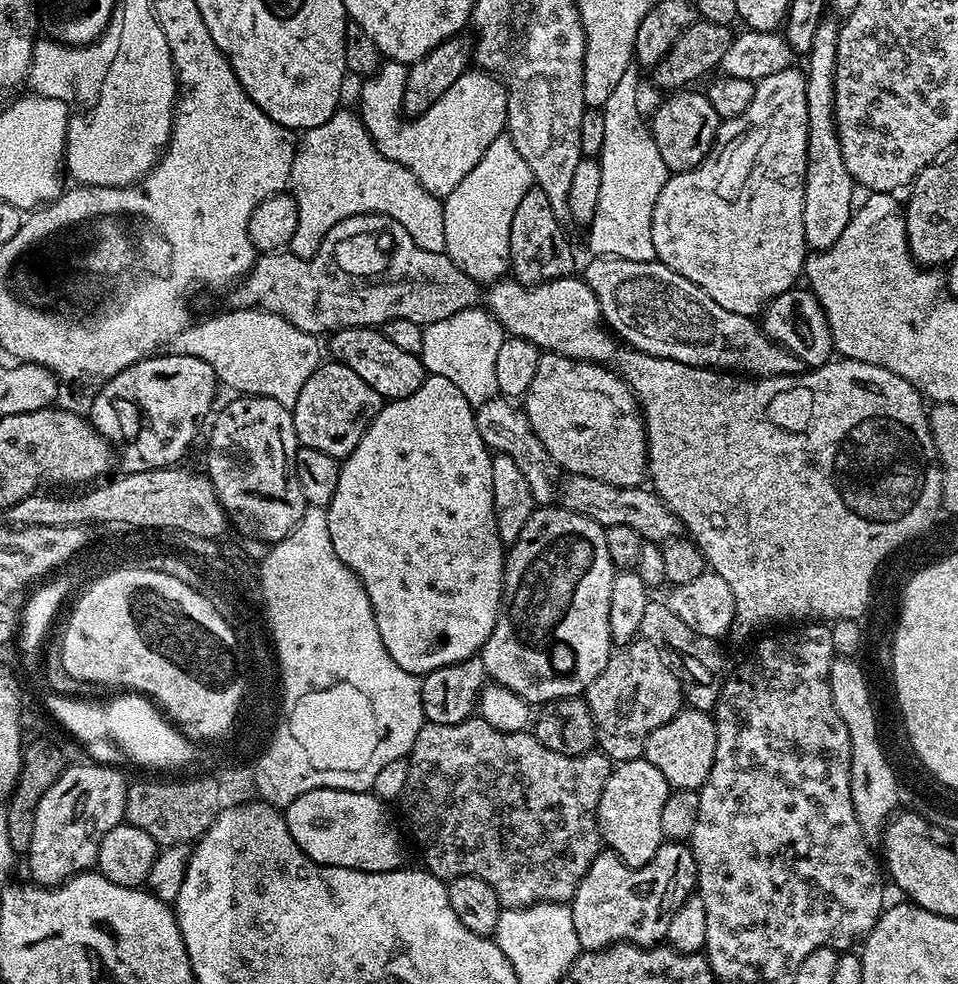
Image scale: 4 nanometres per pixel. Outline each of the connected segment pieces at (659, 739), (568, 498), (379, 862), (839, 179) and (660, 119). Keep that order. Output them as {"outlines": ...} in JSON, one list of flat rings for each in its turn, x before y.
{"outlines":[[[687,706,670,718,666,726,658,726,650,738,646,738,643,759,655,766,662,778,666,778,669,789,697,791,710,778,710,766,714,766,714,750,718,746,716,721,709,713]],[[565,475,558,485,558,500,563,507,568,508,574,514,582,514,591,520,597,520,605,528,610,526,630,526,640,535,641,541,663,545,666,540,675,540,681,535,682,525,670,509,662,502,662,498,652,491,651,487,623,488,622,486,610,486,606,482,598,482,598,478,586,478,585,476]],[[337,788,306,790,284,809,284,821,292,829,298,846,314,862,363,872,392,872,405,867,404,844,387,812,385,801,371,791,351,792]],[[835,19,821,20,814,33,814,42,806,54,808,68,804,72,806,82,806,182,804,183,804,205,802,222,806,230,806,242,812,252,825,252,850,222,854,211,852,188,854,181,846,162,842,162,842,150,836,134,836,111,834,110,834,74,838,58,838,34,840,24]],[[676,90,671,93,669,100,660,104,660,109,650,116,650,129,652,140,657,144,669,173,688,172,698,167,708,153,712,151,712,145,716,143,716,131,722,123,720,116,710,106,707,95,703,91]]]}

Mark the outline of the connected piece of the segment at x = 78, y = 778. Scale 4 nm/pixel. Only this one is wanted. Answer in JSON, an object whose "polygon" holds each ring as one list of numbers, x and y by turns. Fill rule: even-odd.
{"polygon":[[76,764,65,767,64,773,42,794,42,802,38,802,38,810,34,810,34,838,30,838,30,846,26,853,28,872,33,881,41,886,63,884,80,872,96,868,98,846,102,838,114,826,124,820,126,810,126,794,129,781,116,768,107,768,104,764]]}

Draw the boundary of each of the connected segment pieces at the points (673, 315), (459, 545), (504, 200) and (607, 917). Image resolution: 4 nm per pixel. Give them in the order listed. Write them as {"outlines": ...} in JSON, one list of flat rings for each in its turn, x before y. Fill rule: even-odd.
{"outlines":[[[598,256,589,261,582,272,582,278,598,298,605,325,629,348,658,358,670,358,686,366,715,368,729,374,747,374,752,378,795,376,805,371,804,363,790,354,790,350,773,342,753,317,734,314,723,306,718,306,718,302,714,302,714,298,710,298,706,290,690,282,690,278,682,278,682,274,670,270,670,266,659,260,630,262,626,258]],[[428,374,425,375,422,386,418,386,418,390,410,394,410,398,385,403,378,415,372,419,366,434,362,434,362,442,358,442,356,449,344,457,341,463,338,490,334,490,334,498,326,509,334,554,338,554,344,565,364,583,370,606,374,610,374,622,378,622,378,634,382,634,382,646,386,646,390,658,394,658,394,662,398,662,402,670,412,672,415,676,423,677,442,666,473,659,483,649,496,625,500,613,500,599,504,596,506,545,500,540,494,518,494,494,490,478,492,457,493,453,482,442,482,434,478,434,473,404,462,398,454,382]],[[508,135,494,138,486,146,486,154,478,158,478,166,454,186,449,196,443,197,445,246,444,252,477,285,491,286,510,272,510,222,514,210,534,181,530,166,522,154,514,150]],[[665,842,660,845,658,854,646,866,631,868,622,862,610,850,601,850,594,858,590,870,582,878,578,890,570,901,574,931,578,933,578,942,586,952,596,952,612,944,636,944,640,948,651,948,659,945,670,930,670,918,686,902,688,896,697,891,696,863,691,847,684,842]]]}

